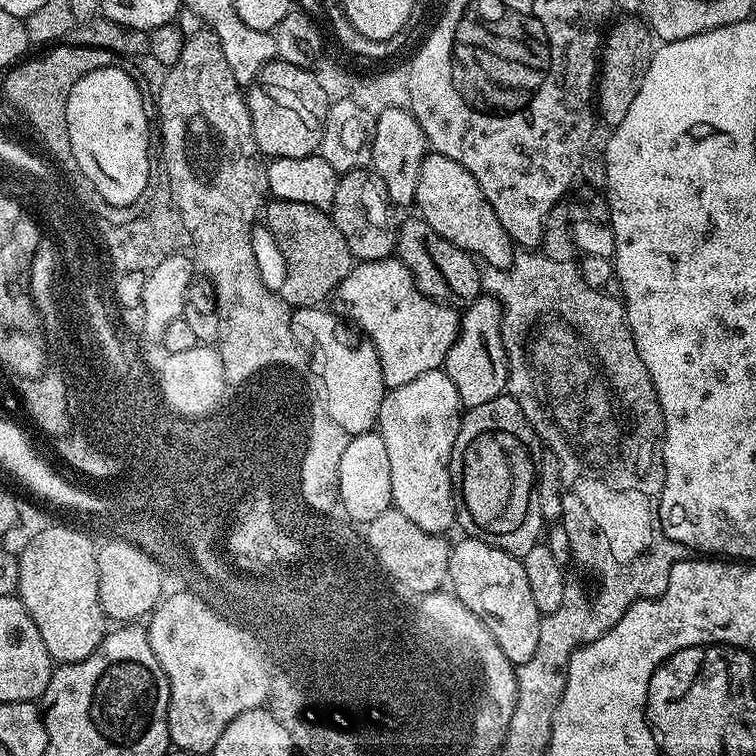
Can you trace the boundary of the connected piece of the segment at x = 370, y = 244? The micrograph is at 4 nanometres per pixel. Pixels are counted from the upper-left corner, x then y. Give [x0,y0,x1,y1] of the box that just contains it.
[330,168,398,261]

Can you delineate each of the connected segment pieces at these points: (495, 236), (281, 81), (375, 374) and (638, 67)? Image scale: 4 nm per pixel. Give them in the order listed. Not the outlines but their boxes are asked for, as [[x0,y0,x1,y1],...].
[[415,151,517,270],[246,59,326,158],[293,307,384,437],[598,19,654,126]]

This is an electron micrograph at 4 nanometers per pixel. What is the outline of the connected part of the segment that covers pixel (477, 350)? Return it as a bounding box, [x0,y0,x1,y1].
[442,294,508,409]

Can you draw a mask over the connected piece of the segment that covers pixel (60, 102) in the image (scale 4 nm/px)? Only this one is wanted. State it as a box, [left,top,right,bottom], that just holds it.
[3,42,136,168]

